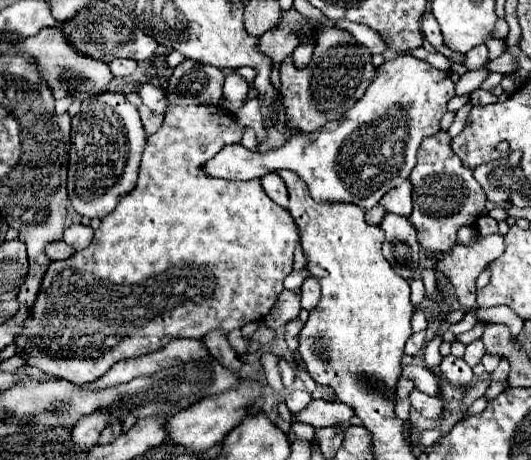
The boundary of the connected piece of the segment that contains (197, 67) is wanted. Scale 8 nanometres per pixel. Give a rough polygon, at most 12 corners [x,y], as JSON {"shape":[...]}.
{"shape":[[185,59],[169,105],[217,105],[225,73]]}

